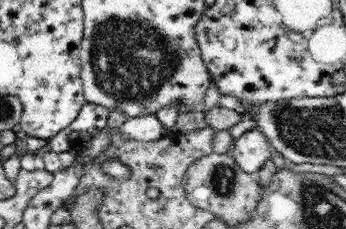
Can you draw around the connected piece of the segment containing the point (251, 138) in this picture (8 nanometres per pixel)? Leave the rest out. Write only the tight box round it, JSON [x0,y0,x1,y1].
[230,127,271,173]

